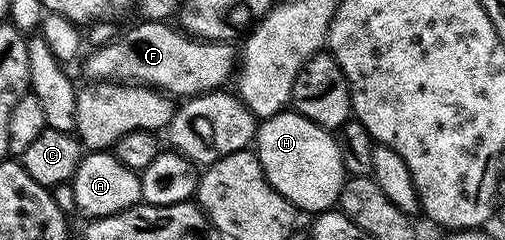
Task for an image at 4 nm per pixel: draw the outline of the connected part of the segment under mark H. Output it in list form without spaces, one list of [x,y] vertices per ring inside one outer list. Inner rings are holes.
[[[284,109],[258,124],[253,150],[259,156],[269,185],[300,212],[329,211],[338,204],[345,178],[343,148],[328,128],[309,121],[309,117],[299,115],[293,109]]]

